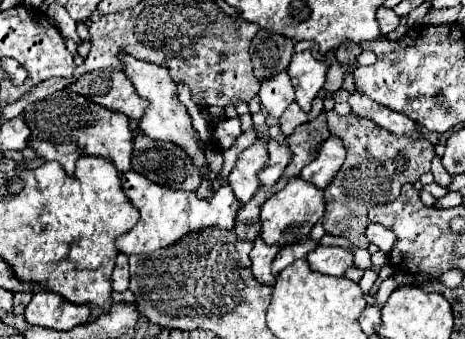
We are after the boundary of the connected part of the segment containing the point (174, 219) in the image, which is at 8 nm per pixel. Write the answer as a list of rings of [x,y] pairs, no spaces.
[[[128,171],[122,175],[122,187],[130,203],[140,211],[140,221],[128,233],[116,239],[116,249],[124,255],[150,255],[156,249],[170,247],[184,235],[206,229],[206,227],[232,229],[236,211],[240,207],[240,203],[236,201],[228,185],[216,189],[212,193],[212,199],[198,199],[194,191],[192,193],[172,191],[172,189],[166,189],[148,181],[144,175],[138,175],[136,171]]]

